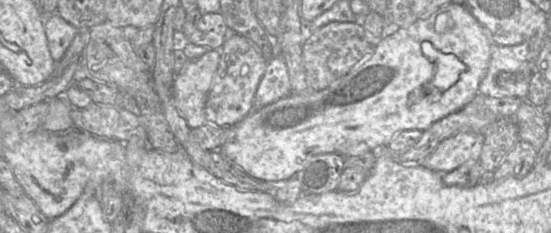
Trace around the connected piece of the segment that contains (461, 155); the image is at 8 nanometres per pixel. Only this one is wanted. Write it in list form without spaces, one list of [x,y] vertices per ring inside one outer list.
[[[458,133],[442,141],[419,164],[441,174],[454,171],[466,163],[479,161],[484,141],[482,133]]]

